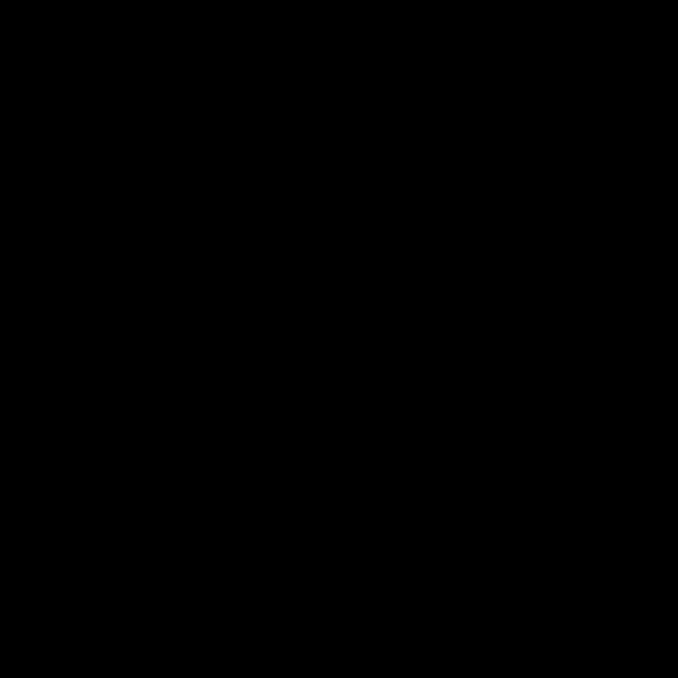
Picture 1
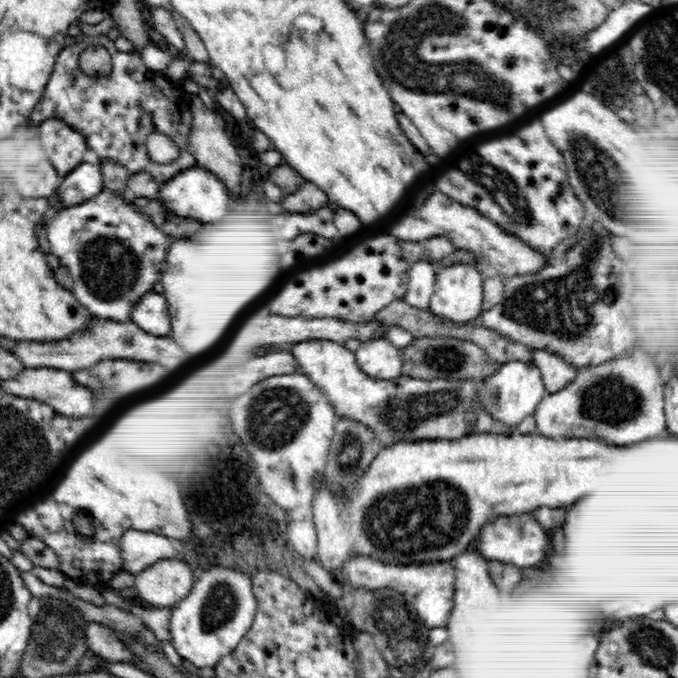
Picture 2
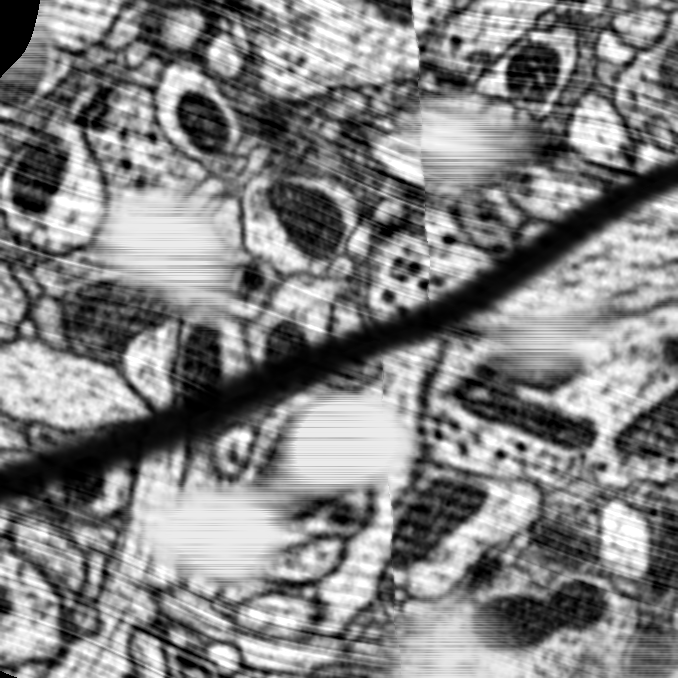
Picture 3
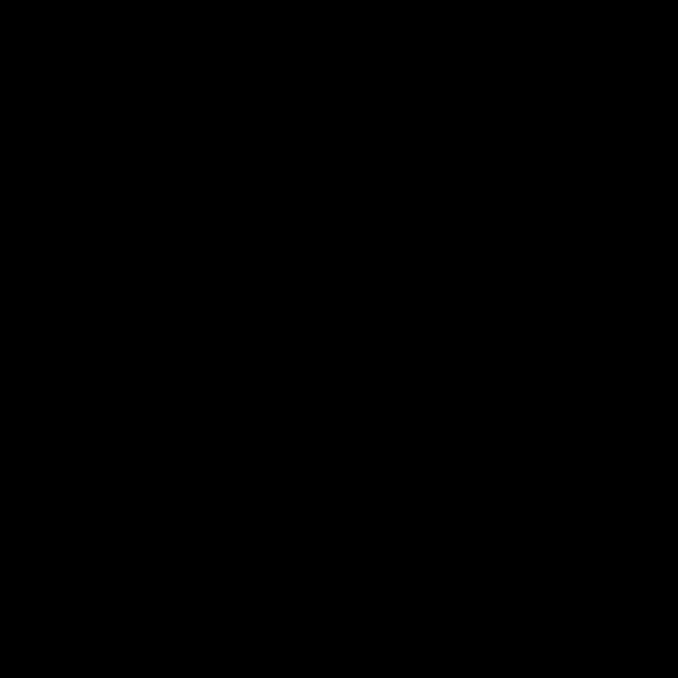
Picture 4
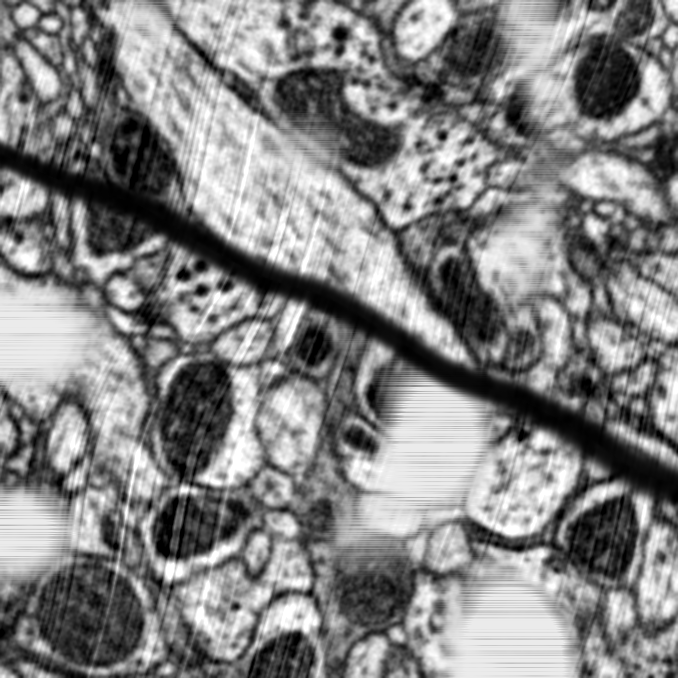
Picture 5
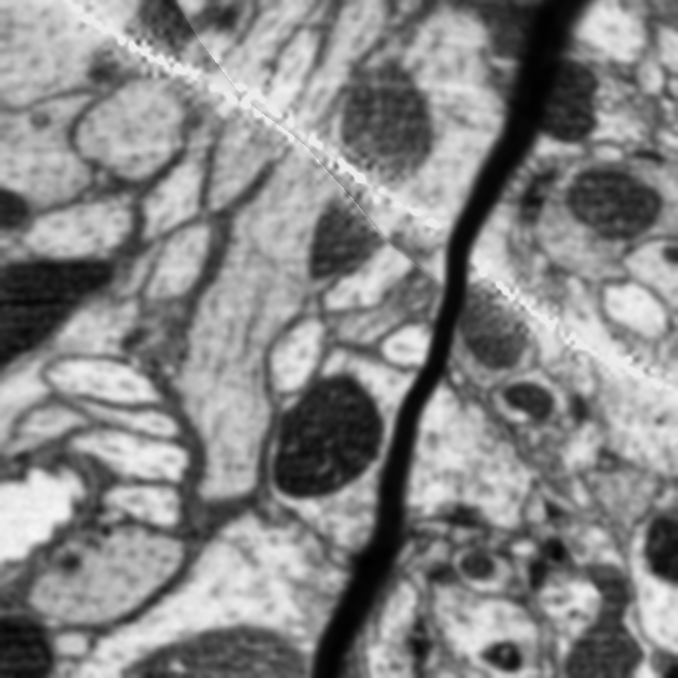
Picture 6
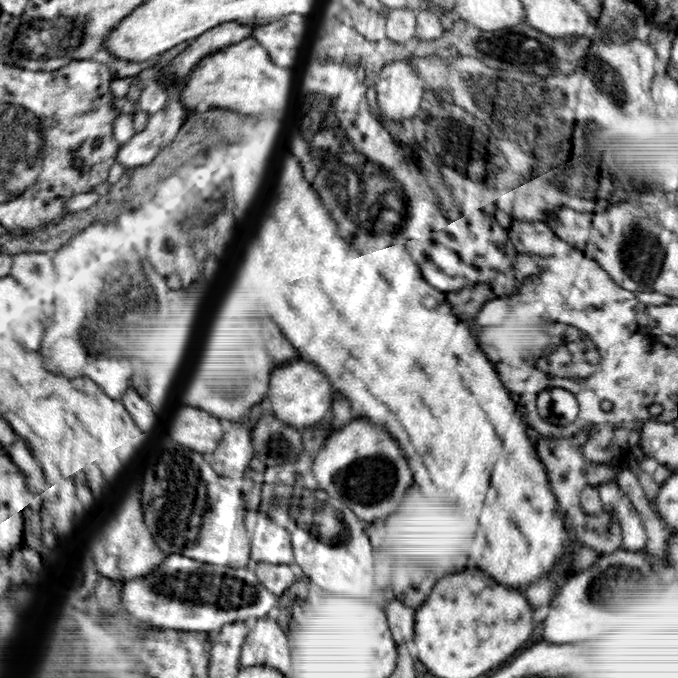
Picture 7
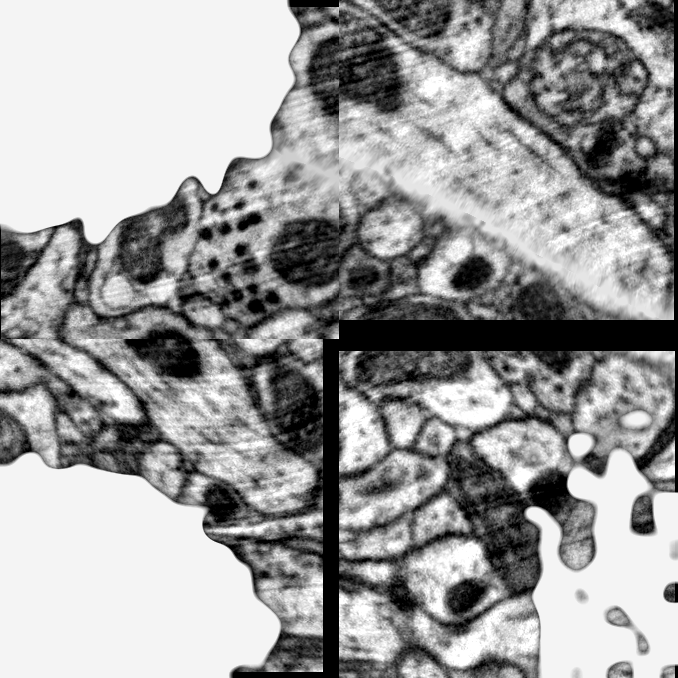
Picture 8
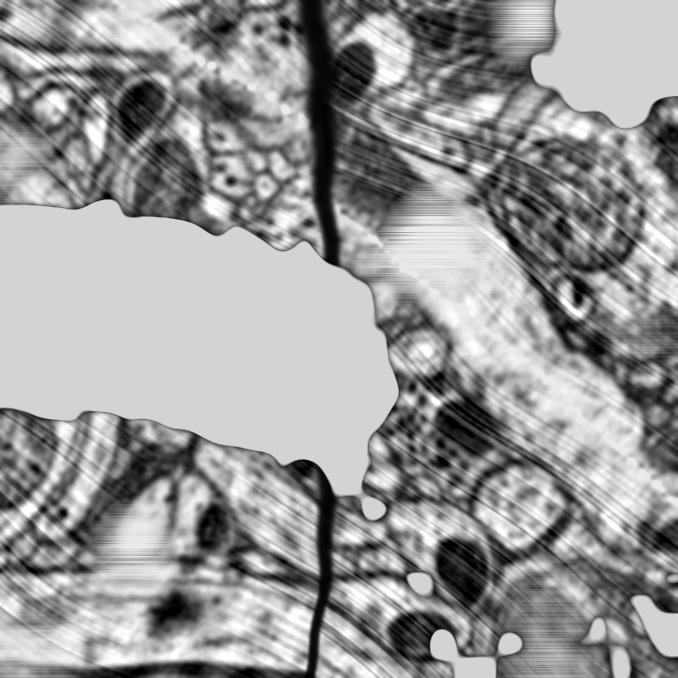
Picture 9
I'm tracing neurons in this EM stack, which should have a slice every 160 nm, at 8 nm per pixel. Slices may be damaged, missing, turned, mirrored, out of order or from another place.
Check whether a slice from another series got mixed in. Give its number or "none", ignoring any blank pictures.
6

